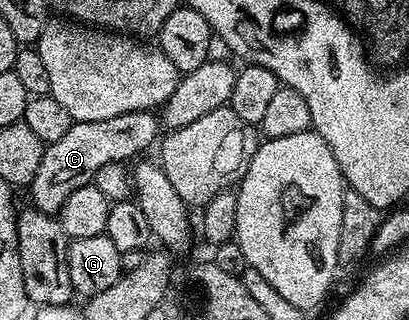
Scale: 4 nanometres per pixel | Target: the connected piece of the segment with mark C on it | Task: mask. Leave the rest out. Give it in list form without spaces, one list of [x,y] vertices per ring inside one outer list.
[[[150,109],[113,115],[113,119],[72,123],[69,131],[65,131],[65,135],[61,135],[61,139],[50,142],[44,148],[41,167],[37,167],[37,175],[33,175],[29,186],[32,199],[30,202],[34,208],[52,215],[58,214],[65,199],[69,199],[69,195],[73,195],[73,191],[77,191],[77,187],[92,184],[97,171],[101,171],[101,167],[105,167],[105,163],[114,161],[126,163],[127,160],[130,162],[132,159],[146,154],[143,152],[151,144],[154,146],[160,137],[160,118]]]

